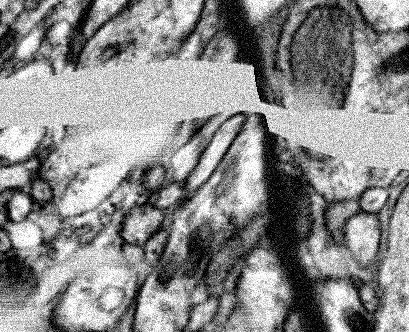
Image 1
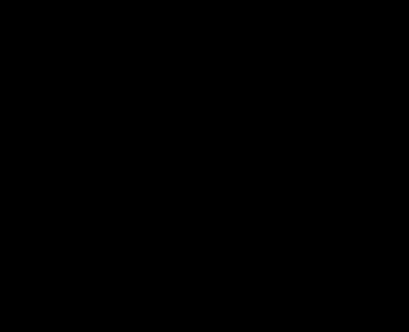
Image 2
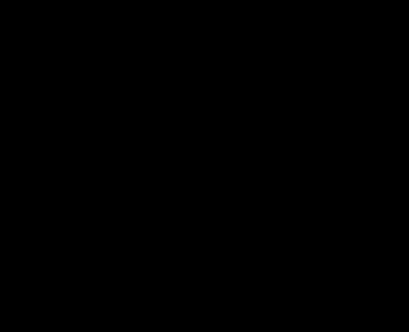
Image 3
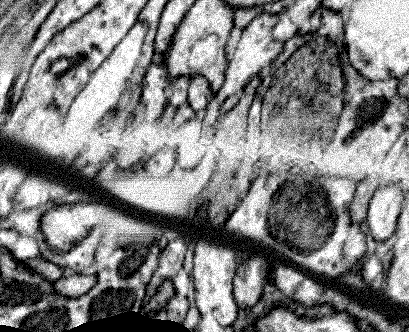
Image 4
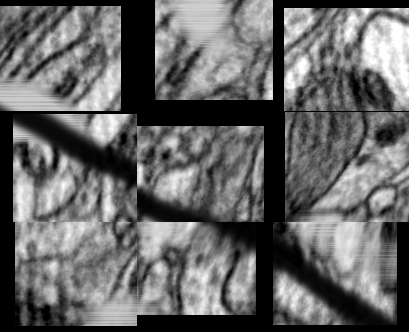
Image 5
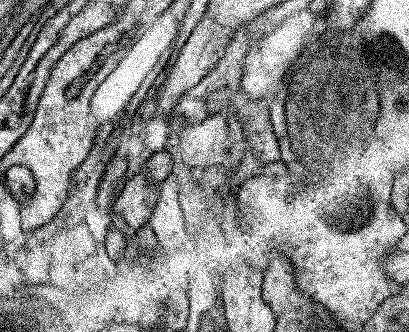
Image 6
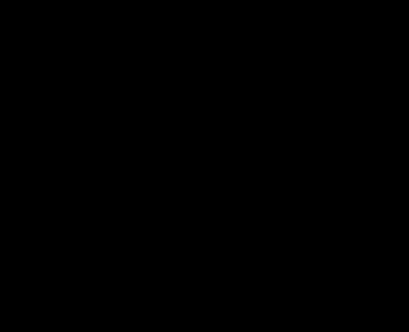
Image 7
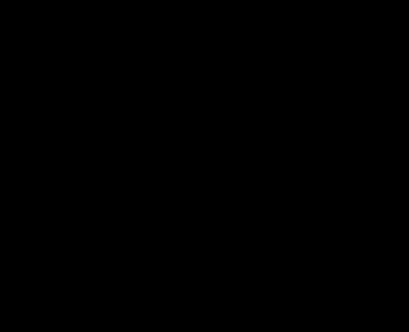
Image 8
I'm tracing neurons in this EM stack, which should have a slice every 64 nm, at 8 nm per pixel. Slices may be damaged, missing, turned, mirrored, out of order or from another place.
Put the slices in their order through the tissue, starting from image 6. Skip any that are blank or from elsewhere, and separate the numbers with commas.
6, 5, 4, 1

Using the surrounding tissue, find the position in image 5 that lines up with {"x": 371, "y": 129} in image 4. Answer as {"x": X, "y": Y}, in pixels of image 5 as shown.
{"x": 391, "y": 146}

